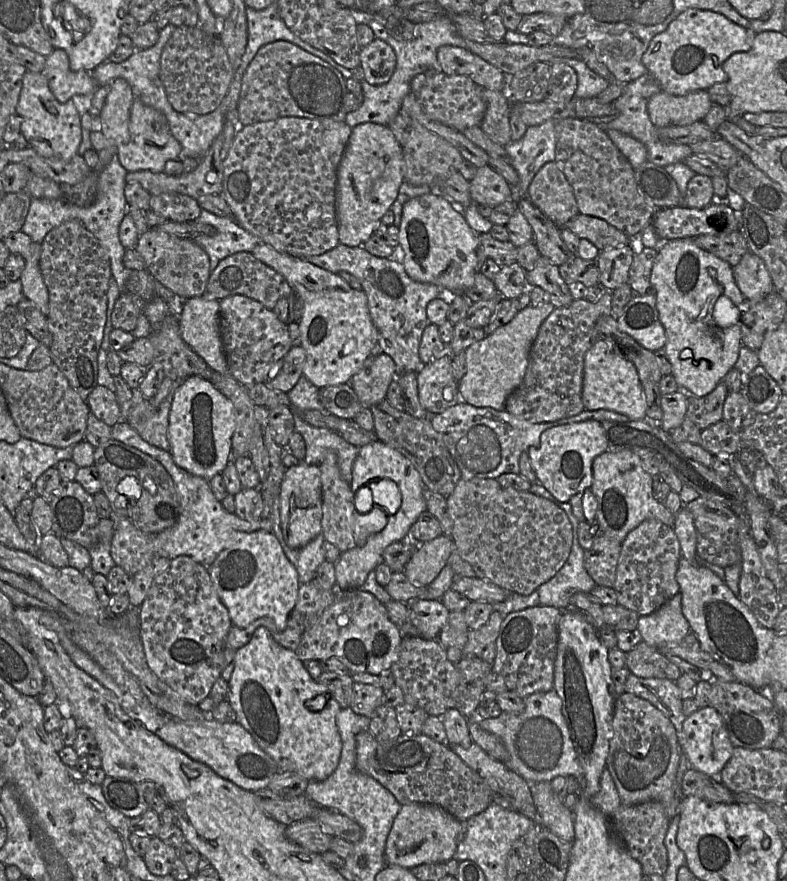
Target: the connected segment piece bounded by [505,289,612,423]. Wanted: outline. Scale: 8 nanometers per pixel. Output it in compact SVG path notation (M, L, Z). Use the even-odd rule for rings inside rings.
M610 290L595 302L574 299L566 307L555 308L539 328L529 351L529 362L521 384L506 400L505 410L513 416L532 423L553 422L576 416L585 410L582 402L584 356L596 338L596 323L603 316L610 316L612 295Z

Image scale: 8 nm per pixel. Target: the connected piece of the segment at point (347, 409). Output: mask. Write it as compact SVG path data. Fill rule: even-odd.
M350 384L327 386L319 389L319 400L330 414L345 420L353 420L362 405Z

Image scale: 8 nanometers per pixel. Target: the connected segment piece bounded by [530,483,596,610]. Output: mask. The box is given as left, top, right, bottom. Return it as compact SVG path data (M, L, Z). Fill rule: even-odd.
M540 483L531 484L530 492L556 504L566 513L572 525L572 546L566 563L554 577L536 590L541 606L565 610L570 608L574 593L589 593L596 585L584 567L584 550L578 542L579 522L572 513L570 503L556 500Z

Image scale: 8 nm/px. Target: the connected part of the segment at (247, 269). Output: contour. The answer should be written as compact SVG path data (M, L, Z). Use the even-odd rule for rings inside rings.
M238 252L222 259L211 271L207 283L207 293L218 301L239 294L260 302L270 310L273 310L280 298L287 299L292 292L283 276L258 260L251 252Z

